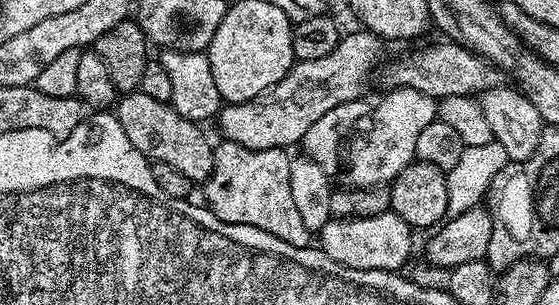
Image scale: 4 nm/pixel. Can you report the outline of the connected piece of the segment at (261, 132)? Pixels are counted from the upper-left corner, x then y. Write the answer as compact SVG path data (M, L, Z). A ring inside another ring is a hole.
M358 31L351 32L348 36L346 33L340 39L337 47L329 54L325 54L325 58L313 58L313 62L301 60L292 64L285 74L285 78L281 78L281 82L277 82L269 90L257 94L257 98L253 98L249 102L227 104L220 107L217 117L219 132L223 135L220 137L224 141L249 150L273 150L274 148L287 150L290 149L290 144L298 145L302 141L303 135L309 130L309 126L313 126L313 122L317 122L317 118L329 114L329 110L333 110L333 106L341 106L345 102L360 99L366 93L363 91L366 90L367 83L370 82L371 75L375 72L375 67L377 67L377 72L380 65L384 63L383 47L385 44L380 37L369 31Z

